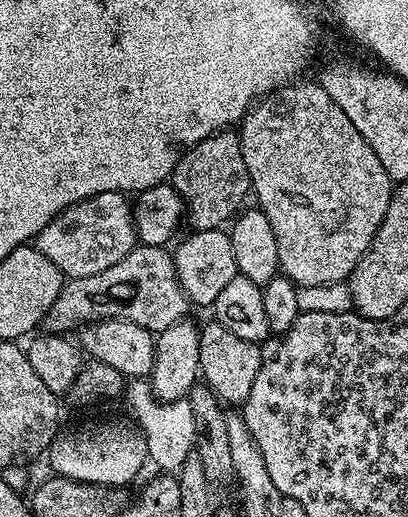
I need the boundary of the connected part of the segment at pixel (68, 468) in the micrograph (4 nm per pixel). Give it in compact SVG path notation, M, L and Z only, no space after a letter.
M98 422L95 426L82 426L79 430L70 430L67 432L59 433L58 437L55 438L54 443L50 445L48 451L48 459L50 458L50 466L55 475L60 478L71 478L77 482L87 482L88 484L96 484L97 486L113 486L115 488L126 488L129 487L129 482L137 476L142 470L142 465L147 465L147 451L146 451L146 438L142 434L141 430L137 425L131 424L131 426L125 426L122 422Z

